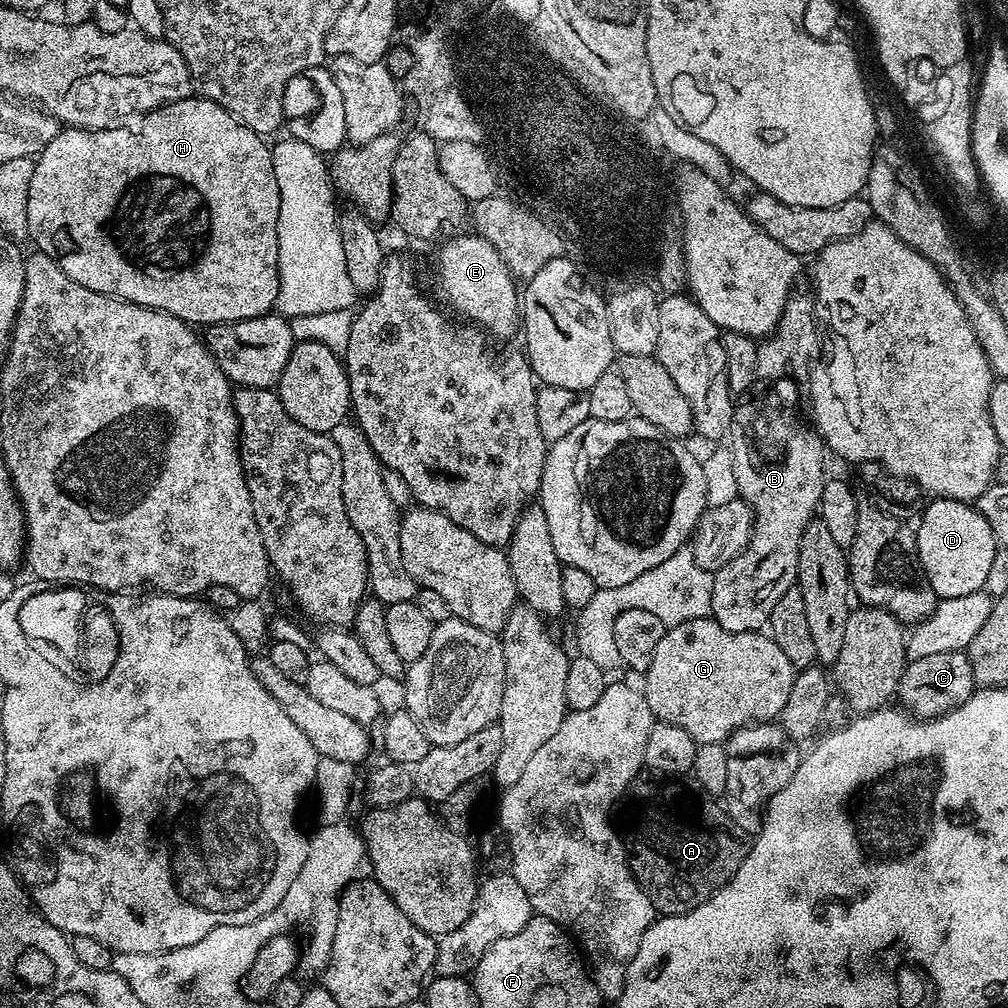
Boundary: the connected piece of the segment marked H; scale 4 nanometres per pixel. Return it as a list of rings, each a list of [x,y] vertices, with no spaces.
[[[189,98],[186,100],[175,100],[173,104],[165,104],[162,108],[154,108],[150,112],[143,113],[139,117],[140,124],[132,124],[129,128],[113,126],[110,128],[70,128],[65,127],[55,138],[46,145],[35,157],[34,178],[30,178],[30,198],[26,202],[26,218],[28,219],[28,236],[37,244],[39,251],[45,256],[49,256],[57,266],[66,273],[74,282],[86,286],[86,290],[94,290],[98,294],[107,296],[117,296],[119,300],[129,300],[131,304],[140,304],[144,308],[153,308],[166,314],[174,314],[174,318],[185,320],[187,324],[193,326],[211,326],[213,324],[237,324],[239,320],[249,320],[259,316],[269,315],[276,307],[276,295],[280,279],[278,278],[278,206],[280,205],[280,195],[278,194],[278,182],[274,178],[272,169],[272,153],[269,145],[260,137],[257,132],[242,126],[242,122],[234,119],[229,112],[222,110],[212,100],[203,98]]]

